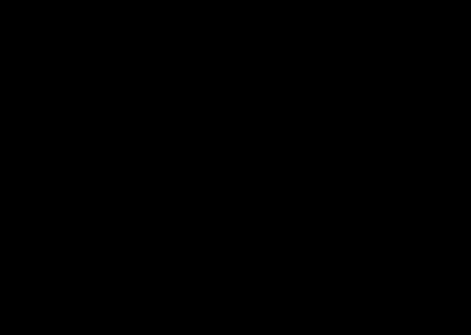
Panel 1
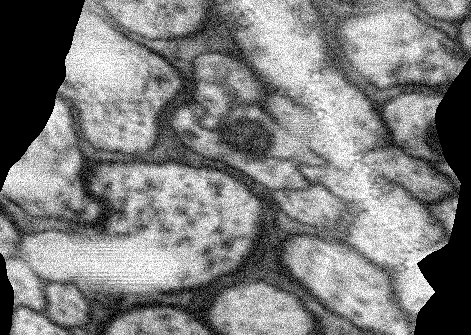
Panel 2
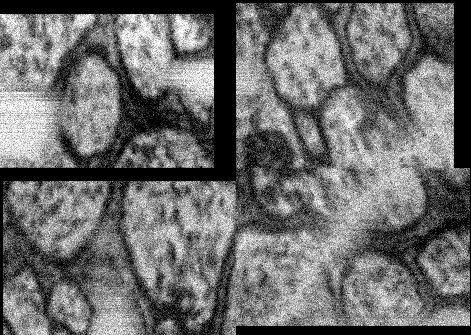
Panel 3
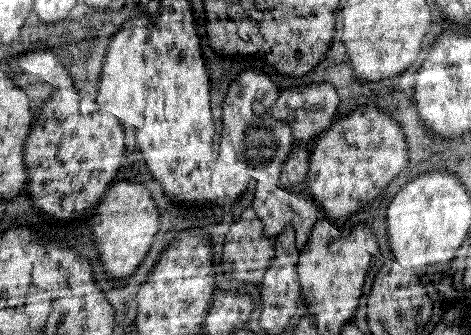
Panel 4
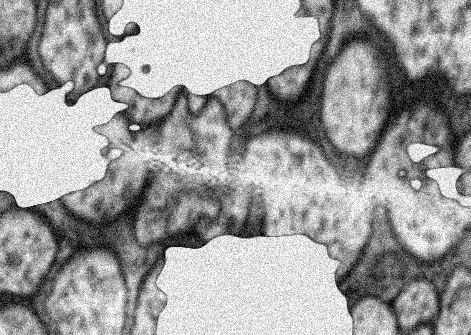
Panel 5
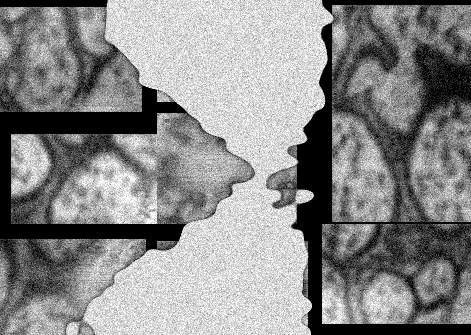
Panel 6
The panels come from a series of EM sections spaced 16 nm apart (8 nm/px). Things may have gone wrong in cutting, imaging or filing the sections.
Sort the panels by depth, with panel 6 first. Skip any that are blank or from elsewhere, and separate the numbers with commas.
6, 4, 2, 5, 3

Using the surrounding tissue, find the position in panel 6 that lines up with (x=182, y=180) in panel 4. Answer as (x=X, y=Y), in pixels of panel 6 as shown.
(x=349, y=132)

